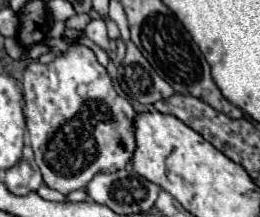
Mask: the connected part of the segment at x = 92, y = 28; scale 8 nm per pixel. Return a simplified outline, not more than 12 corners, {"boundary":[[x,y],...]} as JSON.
{"boundary":[[90,20],[84,28],[90,40],[104,50],[110,48],[104,20]]}

